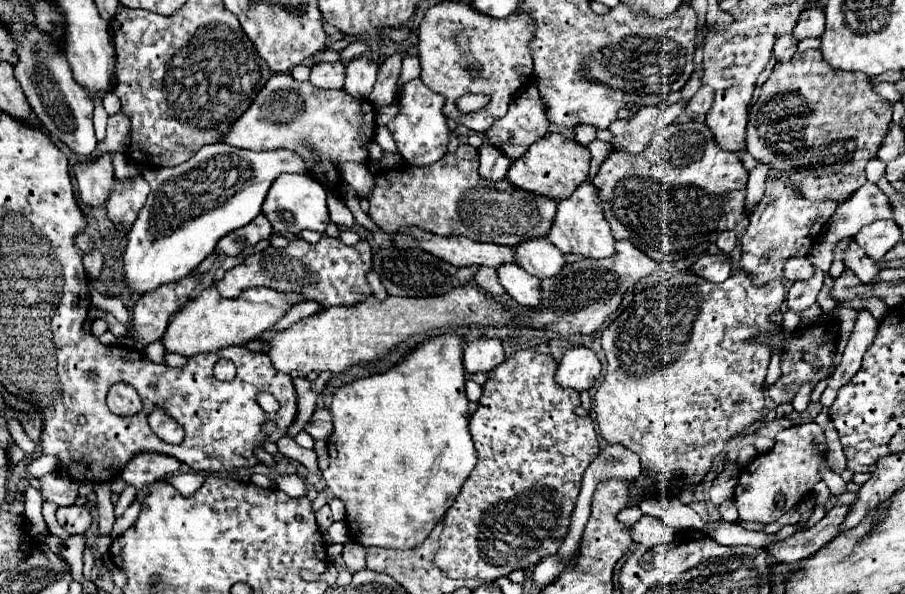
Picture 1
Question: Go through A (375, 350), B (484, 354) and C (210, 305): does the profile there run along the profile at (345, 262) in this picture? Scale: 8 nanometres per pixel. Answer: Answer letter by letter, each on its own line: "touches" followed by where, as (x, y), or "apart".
A: touches (347, 305)
B: apart
C: touches (258, 285)

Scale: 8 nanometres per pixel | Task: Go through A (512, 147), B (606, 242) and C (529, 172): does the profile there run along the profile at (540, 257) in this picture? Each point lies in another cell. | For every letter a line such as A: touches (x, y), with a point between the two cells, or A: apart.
A: apart
B: touches (555, 245)
C: apart

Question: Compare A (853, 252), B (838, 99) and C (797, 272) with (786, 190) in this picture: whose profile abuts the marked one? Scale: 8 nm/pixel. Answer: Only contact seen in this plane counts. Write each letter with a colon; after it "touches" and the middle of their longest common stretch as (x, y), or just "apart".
A: apart
B: touches (799, 187)
C: touches (786, 263)

